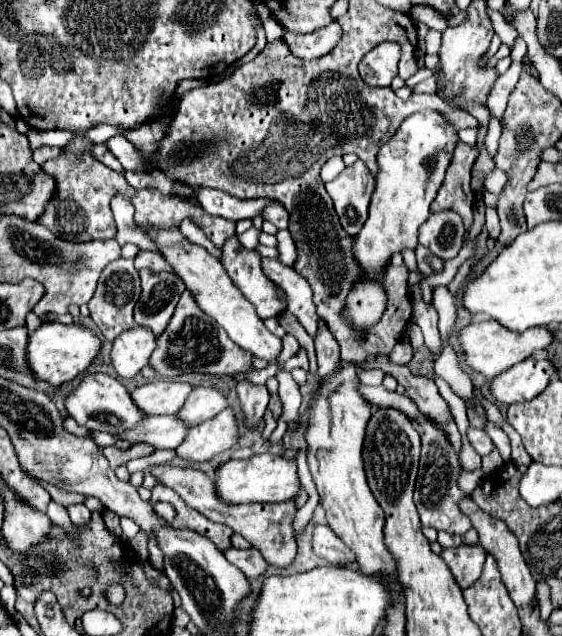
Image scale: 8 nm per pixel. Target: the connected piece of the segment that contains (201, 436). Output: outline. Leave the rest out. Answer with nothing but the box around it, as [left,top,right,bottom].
[175,408,237,464]

